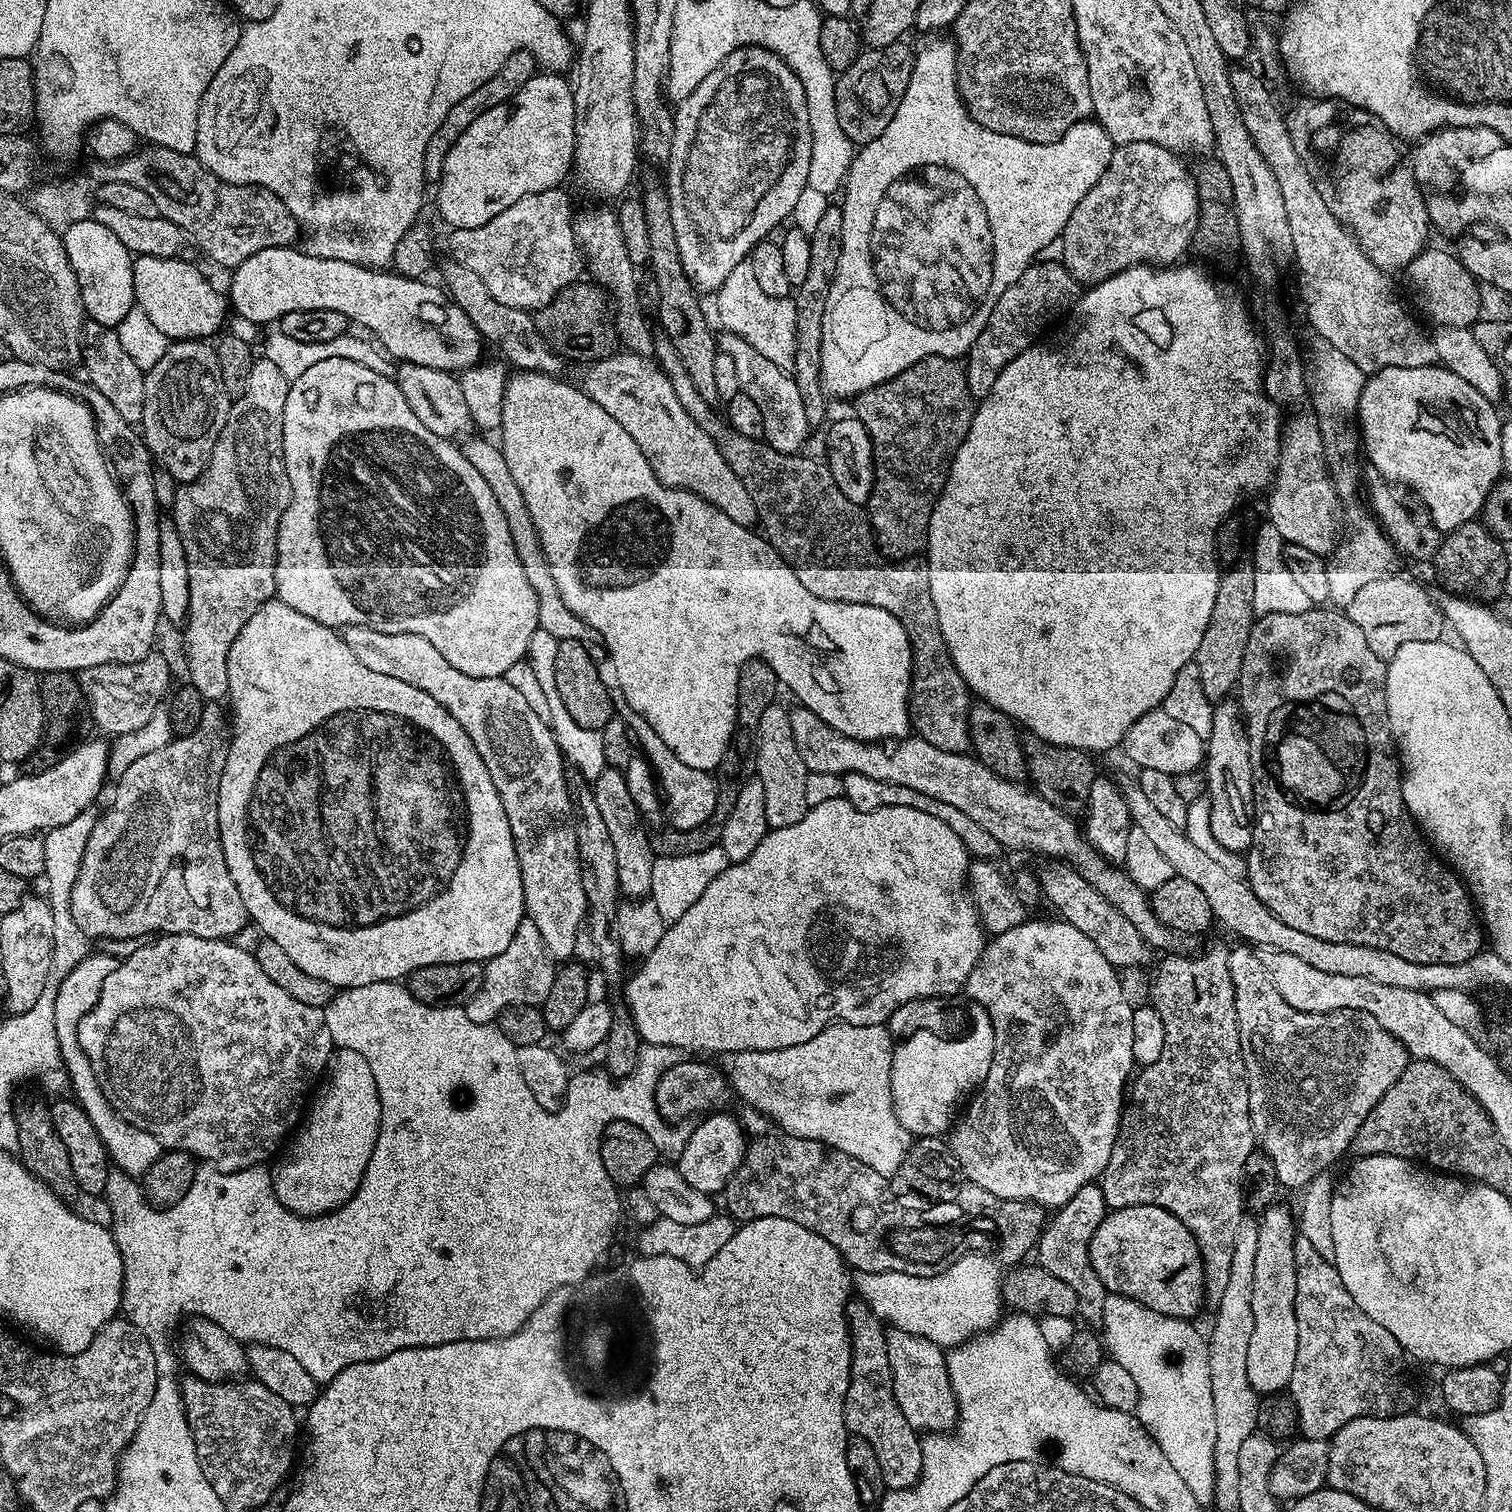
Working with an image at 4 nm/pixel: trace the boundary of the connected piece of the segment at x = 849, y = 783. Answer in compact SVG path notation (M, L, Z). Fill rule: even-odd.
M846 772L842 777L844 789L842 795L845 800L850 801L855 808L863 812L869 812L875 808L889 808L890 806L910 806L922 810L926 814L934 814L934 818L942 818L958 838L966 846L969 854L976 858L996 858L1001 855L1002 849L998 838L993 838L983 826L978 826L968 815L962 814L962 810L949 806L947 802L938 802L938 798L930 798L927 794L922 794L922 790L910 790L910 786L898 786L890 782L882 782L878 778L866 778L866 774L861 772Z

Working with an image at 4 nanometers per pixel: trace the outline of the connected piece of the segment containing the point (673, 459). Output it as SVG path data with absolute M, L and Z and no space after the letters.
M624 350L587 365L585 372L588 373L582 381L584 391L638 442L638 450L646 454L646 462L650 462L663 484L698 494L698 498L722 510L722 514L738 522L738 526L752 528L757 523L754 498L746 494L746 486L742 486L738 474L730 470L710 434L686 414L682 402L678 402L678 394L674 394L670 378L655 359Z

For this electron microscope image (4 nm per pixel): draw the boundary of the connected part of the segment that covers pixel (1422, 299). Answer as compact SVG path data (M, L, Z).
M1431 248L1418 253L1402 272L1402 276L1408 279L1409 294L1416 296L1415 311L1424 312L1426 319L1433 320L1433 325L1441 328L1471 328L1481 319L1481 285L1451 251Z

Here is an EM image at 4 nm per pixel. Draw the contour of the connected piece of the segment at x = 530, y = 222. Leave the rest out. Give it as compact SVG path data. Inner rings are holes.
M558 187L542 190L538 194L526 194L518 198L514 206L506 206L502 214L494 214L486 226L451 229L447 233L451 259L466 266L466 270L474 270L474 274L486 282L486 290L490 290L490 294L494 294L502 306L525 310L546 306L562 289L577 283L579 276L576 275L582 272L582 249L576 242L574 211L564 191L563 187Z

